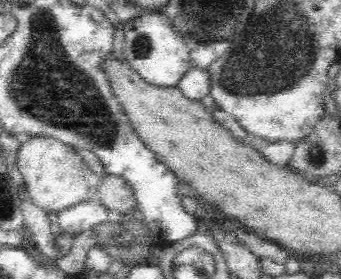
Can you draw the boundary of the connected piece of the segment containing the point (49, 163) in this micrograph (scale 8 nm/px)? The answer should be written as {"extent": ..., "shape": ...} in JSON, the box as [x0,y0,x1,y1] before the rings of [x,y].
{"extent":[18,137,136,216],"shape":[[[34,137],[29,142],[23,144],[22,150],[19,152],[18,170],[22,174],[27,193],[32,198],[34,205],[42,208],[46,213],[51,216],[73,208],[80,204],[80,202],[87,202],[97,199],[101,206],[106,210],[116,212],[118,216],[126,215],[128,210],[133,210],[136,207],[135,196],[128,183],[120,177],[112,175],[105,175],[102,178],[96,174],[91,165],[84,162],[75,150],[66,144],[48,137]]]}

